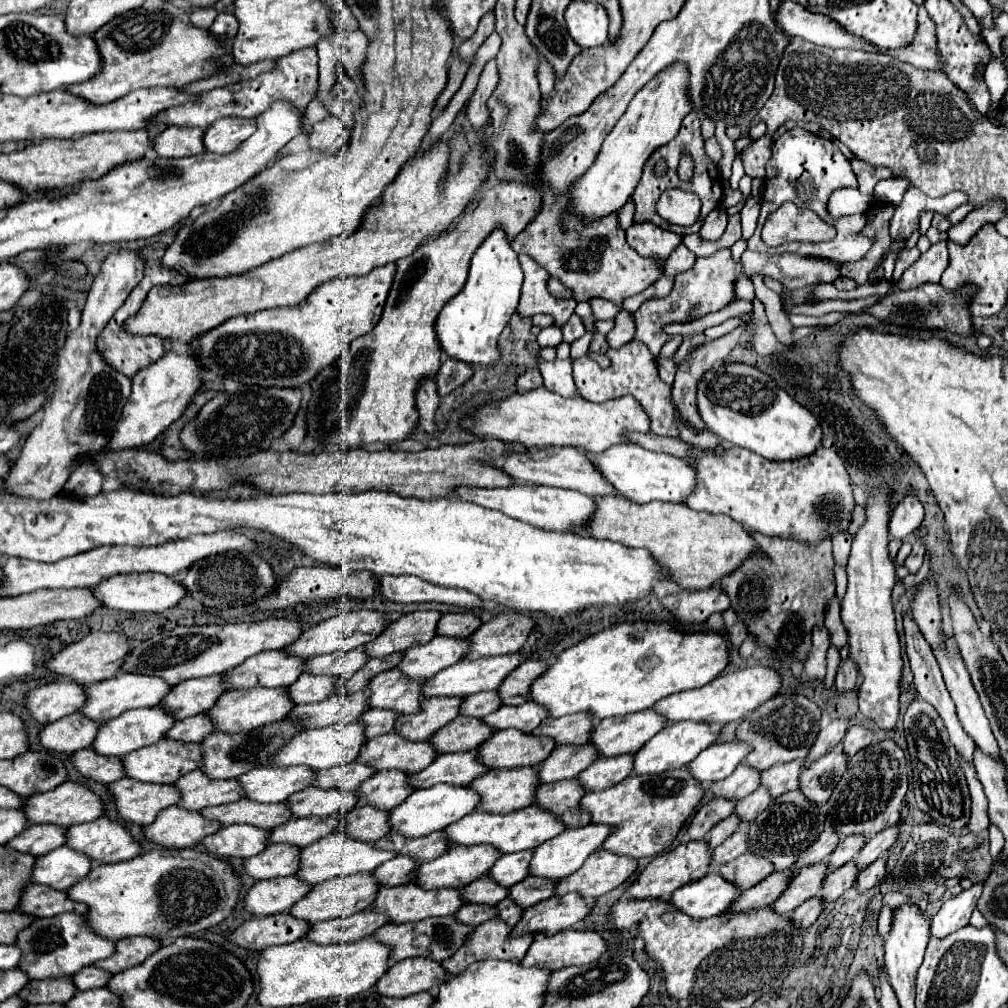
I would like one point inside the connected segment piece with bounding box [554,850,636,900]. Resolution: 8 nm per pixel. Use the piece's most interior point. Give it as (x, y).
(602, 872)

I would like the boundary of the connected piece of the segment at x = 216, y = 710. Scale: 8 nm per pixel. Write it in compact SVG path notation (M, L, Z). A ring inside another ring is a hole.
M250 688L250 690L236 690L236 692L224 692L216 704L206 710L204 714L214 724L216 732L226 734L240 734L240 732L252 732L256 728L262 728L266 724L278 722L288 714L288 708L292 708L292 700L286 692L286 688Z

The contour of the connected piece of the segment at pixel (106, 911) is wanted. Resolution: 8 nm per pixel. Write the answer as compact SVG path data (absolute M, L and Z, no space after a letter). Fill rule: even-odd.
M150 850L128 862L100 864L94 866L80 882L66 890L68 898L74 902L84 902L88 912L84 914L88 928L98 936L108 936L106 940L122 940L134 936L150 936L160 942L170 942L178 936L190 936L222 922L234 908L240 892L240 880L234 878L230 866L212 854L198 850ZM210 862L220 862L220 872L210 866Z

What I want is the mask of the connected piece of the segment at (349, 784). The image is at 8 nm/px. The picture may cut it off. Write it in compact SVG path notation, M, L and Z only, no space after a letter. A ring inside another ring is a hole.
M348 764L348 766L334 766L330 770L320 770L316 772L316 780L312 782L312 786L320 786L320 788L344 788L344 790L352 790L356 788L356 784L364 782L372 772L372 768L366 768L362 764Z

